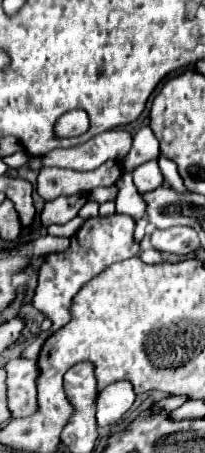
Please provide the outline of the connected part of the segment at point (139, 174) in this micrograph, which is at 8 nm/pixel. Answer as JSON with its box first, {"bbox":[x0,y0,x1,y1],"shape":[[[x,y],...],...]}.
{"bbox":[133,159,163,195],"shape":[[[157,159],[147,161],[145,165],[137,167],[137,169],[133,171],[133,183],[135,183],[135,187],[137,187],[137,191],[139,191],[141,195],[157,189],[157,187],[163,183],[163,175],[161,175],[161,171],[159,171]]]}

